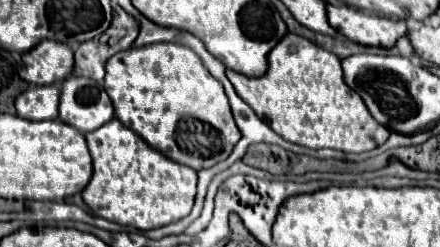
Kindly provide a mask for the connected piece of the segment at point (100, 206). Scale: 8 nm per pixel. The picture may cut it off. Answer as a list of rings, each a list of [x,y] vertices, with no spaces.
[[[117,118],[85,134],[85,138],[93,158],[93,178],[83,190],[83,200],[95,216],[139,230],[153,230],[189,214],[197,188],[195,170],[159,154]]]

